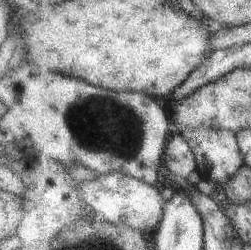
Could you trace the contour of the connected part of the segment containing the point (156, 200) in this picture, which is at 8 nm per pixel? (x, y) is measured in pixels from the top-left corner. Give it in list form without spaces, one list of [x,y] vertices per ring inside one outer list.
[[[122,172],[100,173],[95,180],[90,182],[78,182],[77,192],[81,195],[84,203],[97,212],[99,219],[104,221],[132,226],[154,233],[154,226],[163,222],[167,202],[162,194],[162,185],[156,186],[135,177],[127,176]]]

